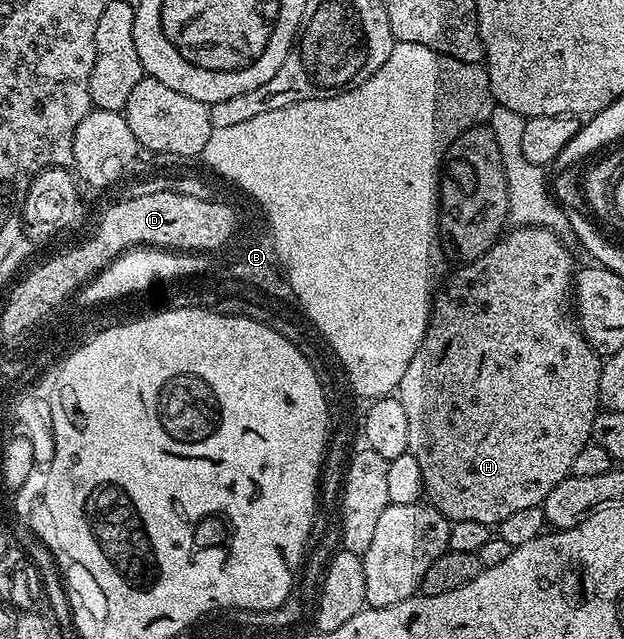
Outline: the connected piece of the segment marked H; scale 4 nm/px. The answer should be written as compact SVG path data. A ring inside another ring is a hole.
M514 227L507 230L498 242L488 249L479 259L463 263L458 272L450 280L437 288L434 306L430 309L430 320L426 326L424 337L420 341L420 349L416 349L416 357L408 361L408 369L404 369L404 377L400 377L400 385L396 398L404 405L404 413L408 417L408 453L416 457L420 464L420 477L424 477L422 486L425 498L445 519L451 521L480 521L487 525L496 525L504 521L512 513L520 509L537 507L570 475L573 459L579 455L580 449L591 442L594 433L594 422L600 414L598 394L600 393L600 375L603 360L594 346L582 336L582 328L573 318L566 316L568 296L576 274L574 259L565 247L563 236L550 231L546 227Z

